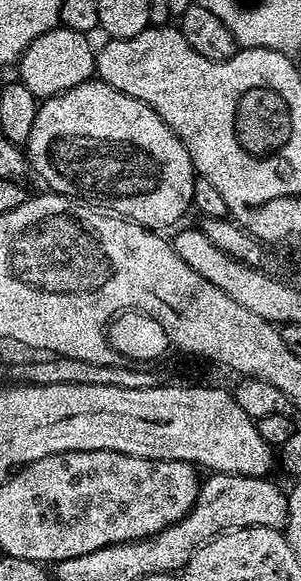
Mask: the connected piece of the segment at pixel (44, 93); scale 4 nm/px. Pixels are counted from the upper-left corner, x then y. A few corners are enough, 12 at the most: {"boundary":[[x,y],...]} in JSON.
{"boundary":[[64,26],[17,63],[37,99],[96,77],[92,39]]}

